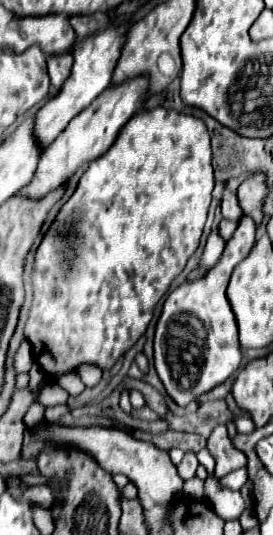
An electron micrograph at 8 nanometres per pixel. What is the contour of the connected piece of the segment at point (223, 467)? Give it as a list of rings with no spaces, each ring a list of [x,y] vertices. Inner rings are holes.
[[[217,425],[213,429],[213,433],[207,437],[207,449],[213,455],[217,467],[215,467],[215,475],[223,477],[239,467],[245,467],[245,455],[241,455],[241,451],[237,451],[227,435],[225,425]]]

